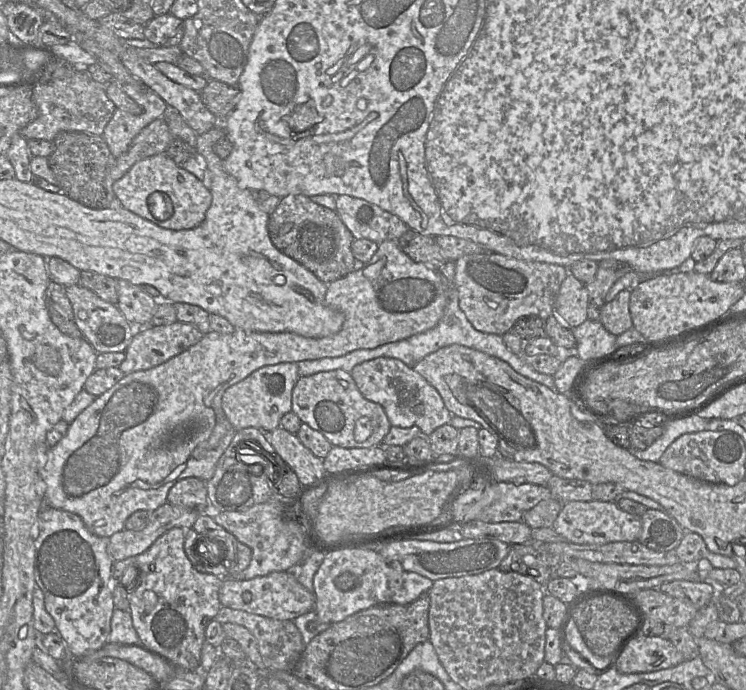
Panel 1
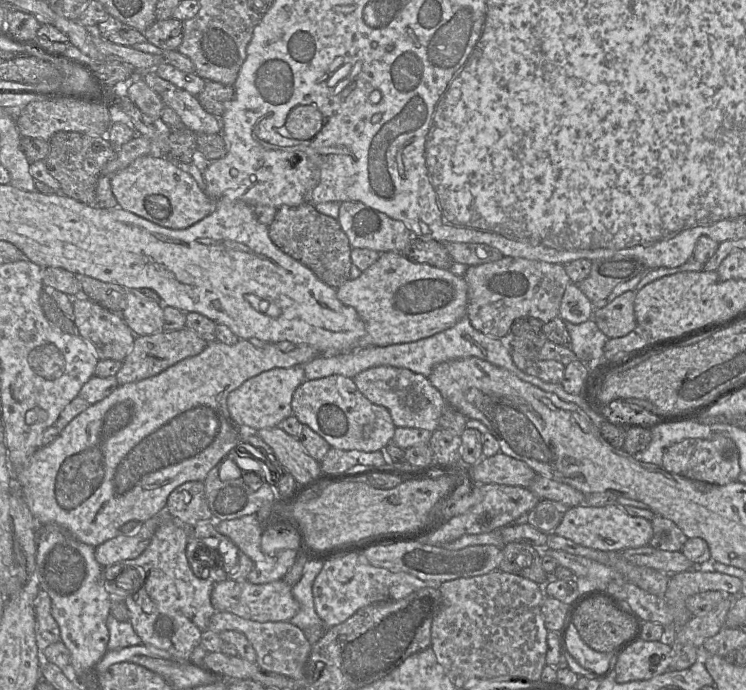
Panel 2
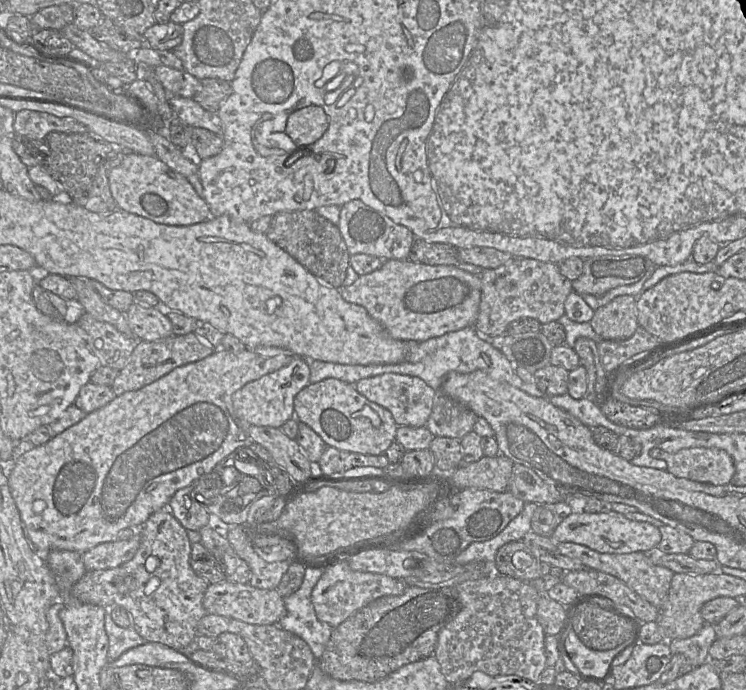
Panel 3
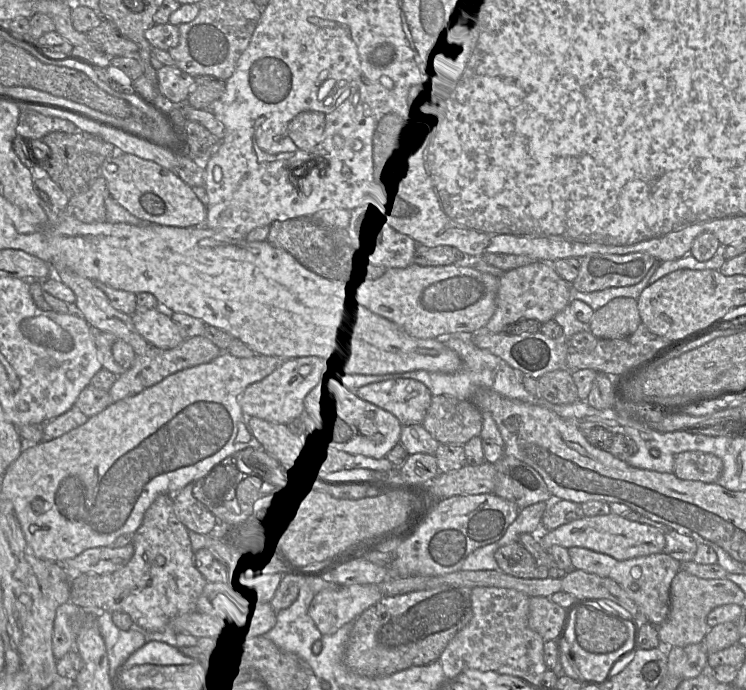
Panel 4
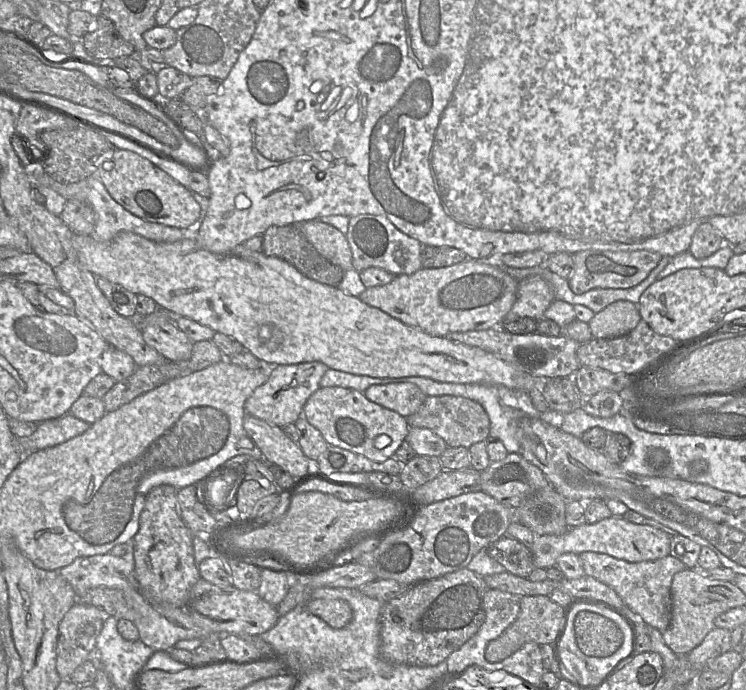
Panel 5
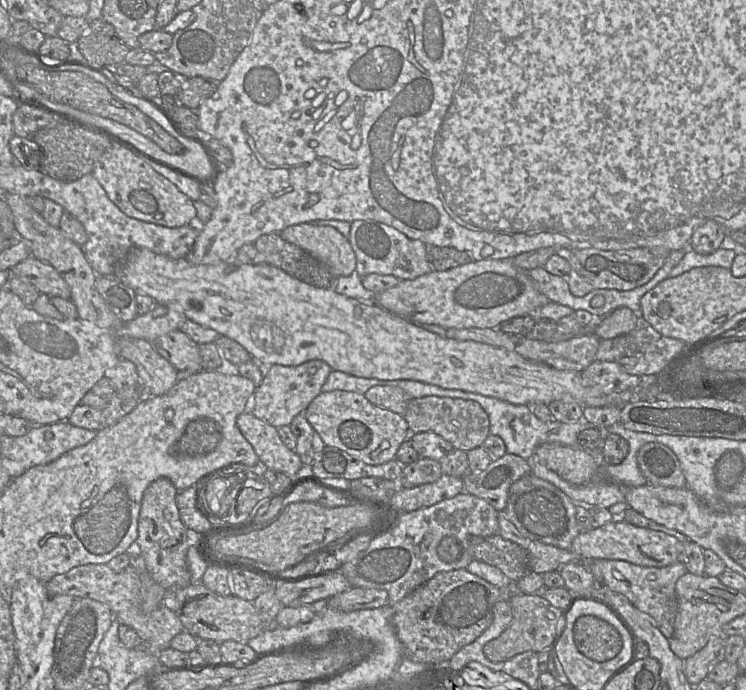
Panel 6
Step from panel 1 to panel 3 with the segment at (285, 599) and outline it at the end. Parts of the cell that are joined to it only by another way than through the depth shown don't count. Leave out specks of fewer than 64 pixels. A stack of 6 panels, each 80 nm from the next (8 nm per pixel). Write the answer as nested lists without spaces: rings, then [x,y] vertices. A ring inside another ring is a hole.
[[[225,579],[209,584],[203,597],[203,607],[207,614],[234,618],[249,624],[268,625],[278,623],[285,615],[284,598],[276,589],[259,589],[249,583],[241,584]]]

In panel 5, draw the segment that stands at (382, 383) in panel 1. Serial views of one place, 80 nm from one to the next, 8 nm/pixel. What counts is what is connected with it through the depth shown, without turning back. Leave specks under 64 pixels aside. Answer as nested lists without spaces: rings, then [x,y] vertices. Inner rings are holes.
[[[389,383],[371,385],[364,392],[365,397],[403,417],[416,413],[427,396],[413,383]]]

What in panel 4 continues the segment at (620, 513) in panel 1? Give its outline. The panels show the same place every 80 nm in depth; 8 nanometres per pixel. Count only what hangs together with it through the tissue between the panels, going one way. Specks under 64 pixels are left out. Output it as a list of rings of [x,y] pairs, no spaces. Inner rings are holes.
[[[613,513],[601,516],[583,516],[554,530],[539,532],[538,537],[539,543],[544,549],[554,545],[566,549],[580,547],[606,554],[616,560],[662,553],[665,547],[665,536],[660,529],[648,524],[630,521]]]

